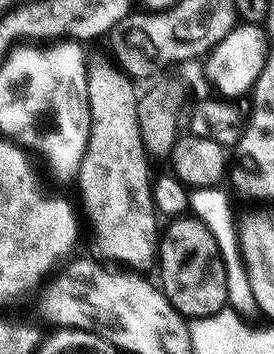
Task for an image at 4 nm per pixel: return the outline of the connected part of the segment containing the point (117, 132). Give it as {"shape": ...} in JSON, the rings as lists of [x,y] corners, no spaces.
{"shape":[[[96,52],[87,57],[86,94],[92,129],[74,184],[80,187],[79,207],[92,231],[91,255],[116,266],[148,270],[144,268],[151,264],[153,267],[157,259],[162,232],[159,227],[156,229],[158,213],[152,197],[154,172],[148,169],[150,157],[138,126],[138,91],[132,84],[135,84],[133,77],[123,72],[111,55]]]}

